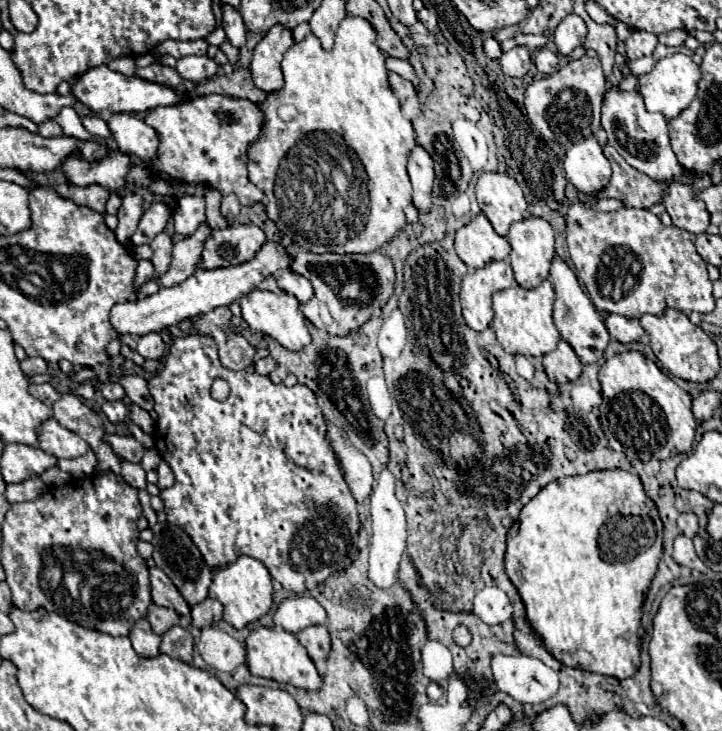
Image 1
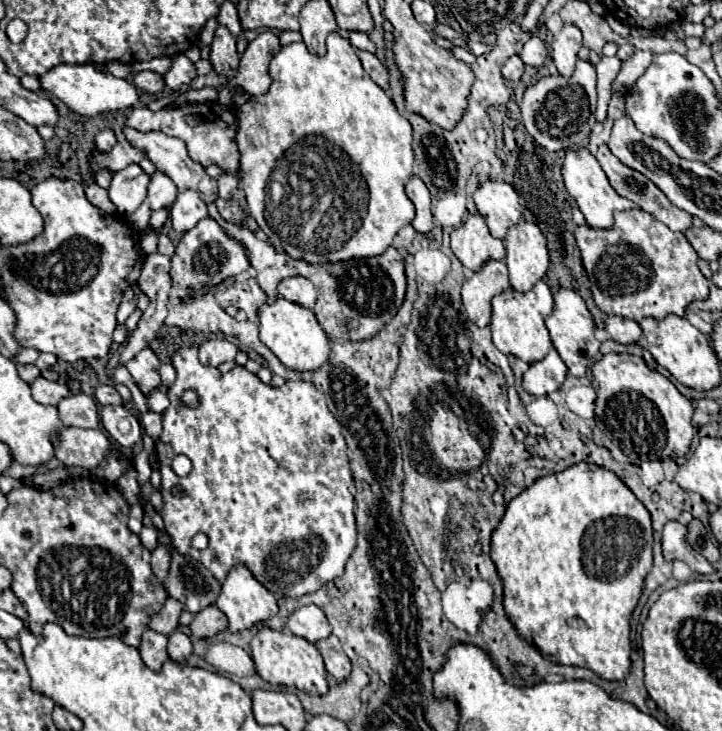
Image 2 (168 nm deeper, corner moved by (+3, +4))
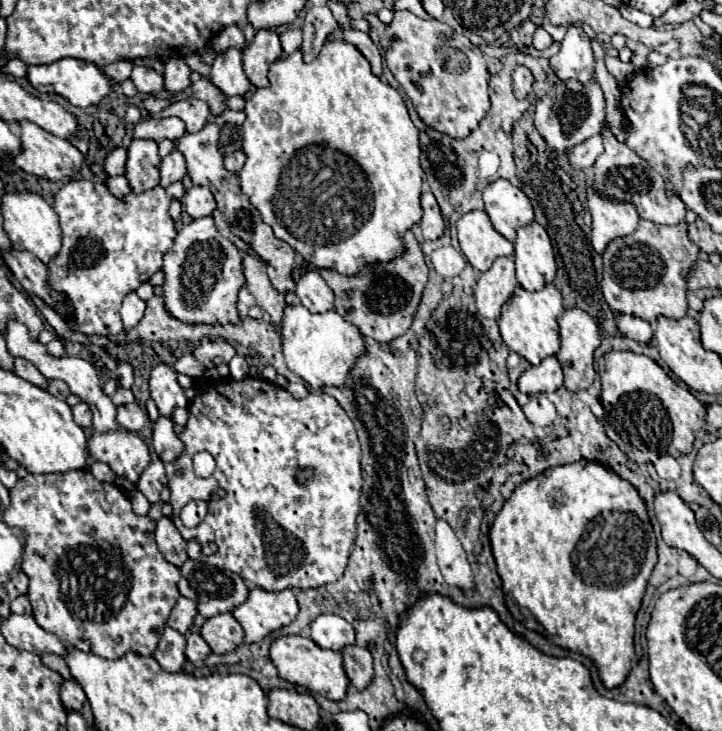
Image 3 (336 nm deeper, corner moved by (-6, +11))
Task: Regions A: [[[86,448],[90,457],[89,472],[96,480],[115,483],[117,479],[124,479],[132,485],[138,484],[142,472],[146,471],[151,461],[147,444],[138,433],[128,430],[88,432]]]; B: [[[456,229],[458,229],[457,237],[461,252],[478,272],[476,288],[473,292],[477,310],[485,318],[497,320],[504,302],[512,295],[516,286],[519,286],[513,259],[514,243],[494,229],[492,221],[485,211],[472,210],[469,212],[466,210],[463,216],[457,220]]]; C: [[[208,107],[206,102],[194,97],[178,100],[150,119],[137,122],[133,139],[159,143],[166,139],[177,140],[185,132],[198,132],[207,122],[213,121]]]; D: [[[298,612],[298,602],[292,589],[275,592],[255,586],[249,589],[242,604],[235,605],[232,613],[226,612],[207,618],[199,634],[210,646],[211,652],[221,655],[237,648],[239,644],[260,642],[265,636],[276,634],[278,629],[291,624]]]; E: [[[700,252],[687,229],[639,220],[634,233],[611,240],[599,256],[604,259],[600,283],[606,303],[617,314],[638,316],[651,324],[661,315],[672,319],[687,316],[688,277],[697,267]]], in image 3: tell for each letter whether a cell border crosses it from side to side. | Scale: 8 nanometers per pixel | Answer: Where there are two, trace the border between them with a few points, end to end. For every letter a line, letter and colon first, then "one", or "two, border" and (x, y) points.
A: two, border (90, 460), (103, 461), (117, 478)
B: two, border (512, 257), (509, 255), (499, 256), (487, 269), (478, 273)
C: two, border (154, 116), (158, 118), (175, 116), (184, 125), (186, 131)
D: two, border (232, 613), (241, 626), (243, 642)
E: one

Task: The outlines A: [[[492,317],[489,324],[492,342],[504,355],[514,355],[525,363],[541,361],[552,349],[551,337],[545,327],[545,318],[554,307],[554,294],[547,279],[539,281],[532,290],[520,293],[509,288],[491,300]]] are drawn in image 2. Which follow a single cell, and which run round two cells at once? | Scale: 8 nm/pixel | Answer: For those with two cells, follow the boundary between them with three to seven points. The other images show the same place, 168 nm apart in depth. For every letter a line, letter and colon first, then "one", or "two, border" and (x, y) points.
A: one

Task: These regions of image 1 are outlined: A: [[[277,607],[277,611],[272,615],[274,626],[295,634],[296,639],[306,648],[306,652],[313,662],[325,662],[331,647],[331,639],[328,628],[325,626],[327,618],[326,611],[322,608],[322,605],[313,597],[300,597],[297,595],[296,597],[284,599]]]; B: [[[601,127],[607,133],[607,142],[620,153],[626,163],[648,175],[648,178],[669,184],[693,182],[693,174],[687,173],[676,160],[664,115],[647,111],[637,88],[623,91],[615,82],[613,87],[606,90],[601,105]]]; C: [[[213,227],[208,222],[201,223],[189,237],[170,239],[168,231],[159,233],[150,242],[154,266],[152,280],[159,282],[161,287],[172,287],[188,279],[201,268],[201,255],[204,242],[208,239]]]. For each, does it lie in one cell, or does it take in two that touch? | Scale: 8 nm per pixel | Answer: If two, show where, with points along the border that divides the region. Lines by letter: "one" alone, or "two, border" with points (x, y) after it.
A: two, border (324, 625), (306, 626), (294, 633)
B: one
C: two, border (175, 241), (171, 251), (169, 266), (159, 277), (159, 281)

